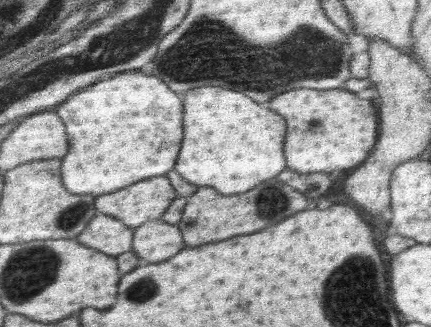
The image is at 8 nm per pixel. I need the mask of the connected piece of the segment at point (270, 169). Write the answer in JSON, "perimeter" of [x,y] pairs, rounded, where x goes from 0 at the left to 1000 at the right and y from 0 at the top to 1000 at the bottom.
{"perimeter":[[[471,263],[427,284],[427,434],[420,440],[418,477],[404,508],[427,550],[462,572],[499,575],[520,599],[575,587],[594,563],[626,550],[664,520],[659,483],[659,416],[666,404],[661,367],[622,327],[622,315],[580,306],[550,272]]]}

